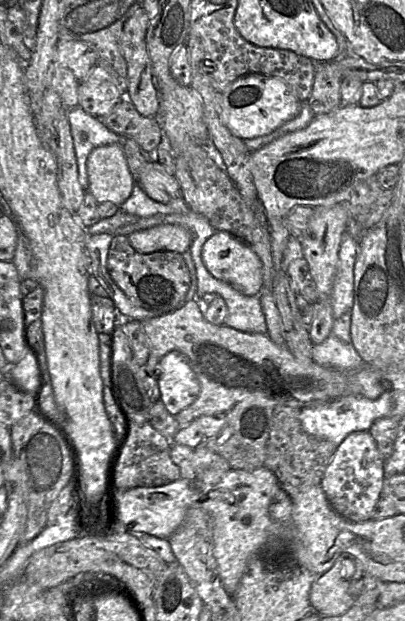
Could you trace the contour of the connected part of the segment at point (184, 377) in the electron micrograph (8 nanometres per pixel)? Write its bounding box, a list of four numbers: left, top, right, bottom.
[157,350,200,416]

